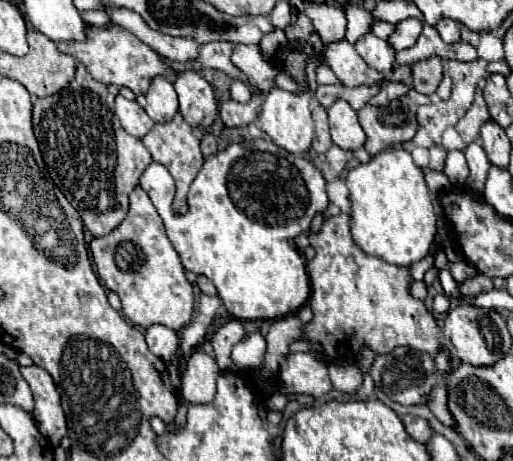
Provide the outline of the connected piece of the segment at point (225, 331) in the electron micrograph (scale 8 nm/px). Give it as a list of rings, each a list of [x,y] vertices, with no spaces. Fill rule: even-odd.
[[[238,319],[234,321],[228,321],[226,325],[222,325],[216,335],[212,337],[212,347],[214,347],[214,357],[216,357],[216,363],[220,367],[222,373],[236,373],[234,369],[234,363],[230,359],[230,351],[232,347],[244,337],[244,329],[242,329],[242,323]]]

